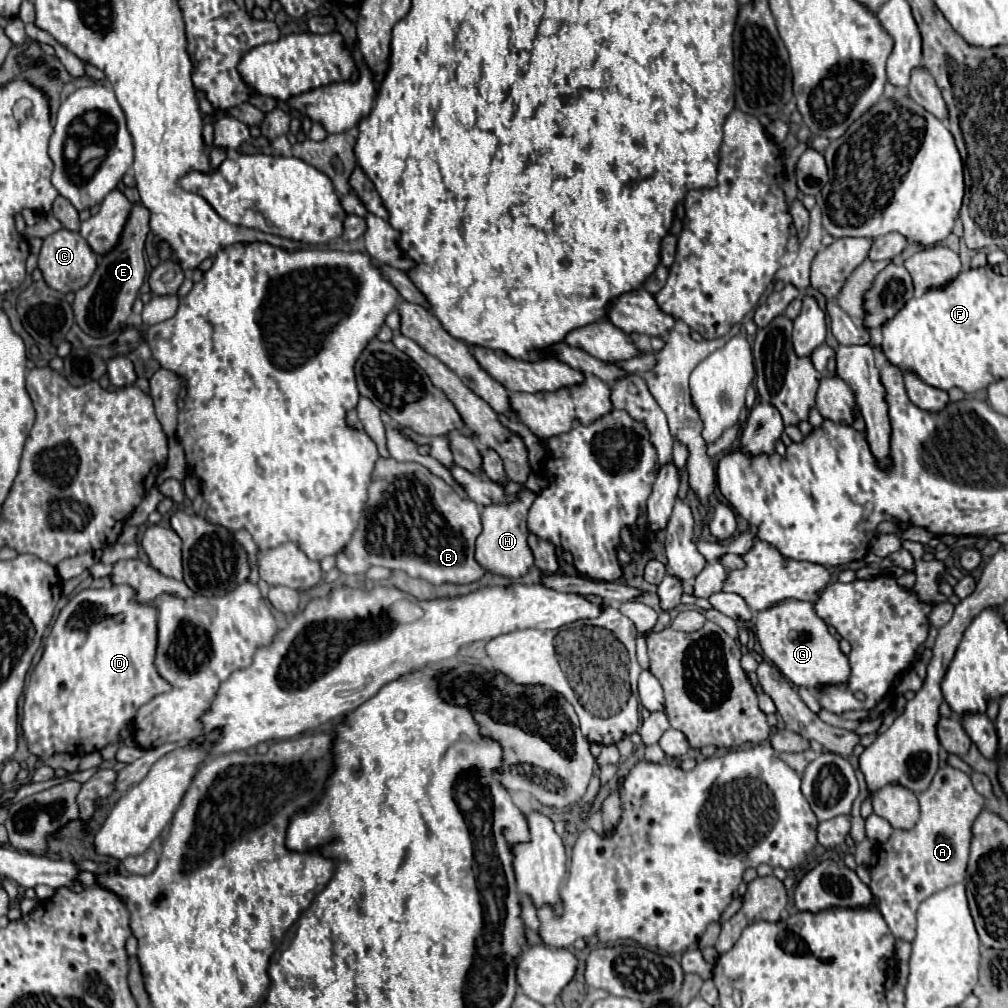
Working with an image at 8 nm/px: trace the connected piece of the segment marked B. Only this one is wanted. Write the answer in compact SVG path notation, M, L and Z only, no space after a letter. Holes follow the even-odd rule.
M380 458L372 472L368 486L368 502L360 516L358 528L348 546L336 556L340 574L364 574L370 566L384 566L390 570L404 570L410 576L424 578L432 584L472 584L478 582L488 570L482 570L474 558L474 542L482 532L478 506L472 500L462 500L444 480L430 474L428 468L416 462L398 462L394 458ZM416 518L434 518L434 526L414 524Z

